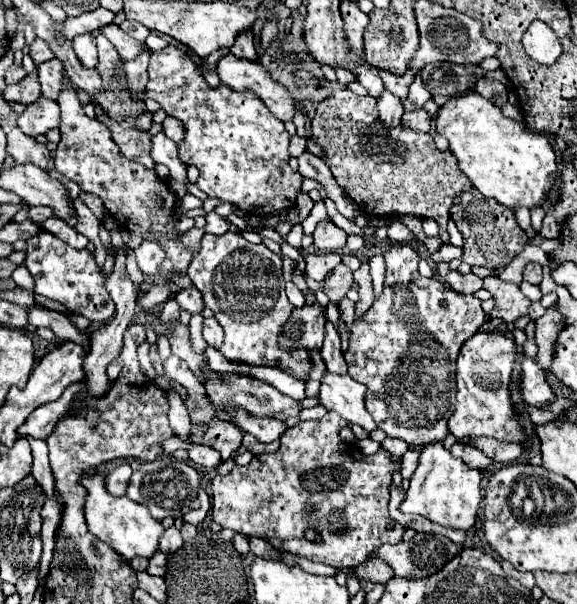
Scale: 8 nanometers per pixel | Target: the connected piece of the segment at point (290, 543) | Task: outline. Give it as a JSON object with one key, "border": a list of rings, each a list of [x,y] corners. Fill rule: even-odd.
{"border":[[[326,413],[316,421],[300,421],[280,437],[280,447],[274,453],[260,453],[254,459],[234,469],[228,475],[212,479],[212,519],[232,531],[266,539],[278,551],[306,557],[316,563],[326,563],[338,569],[360,565],[376,547],[384,543],[400,543],[404,527],[390,519],[388,499],[394,471],[402,465],[392,463],[386,449],[374,455],[364,455],[354,443],[340,439],[340,429],[346,421],[338,413]]]}

